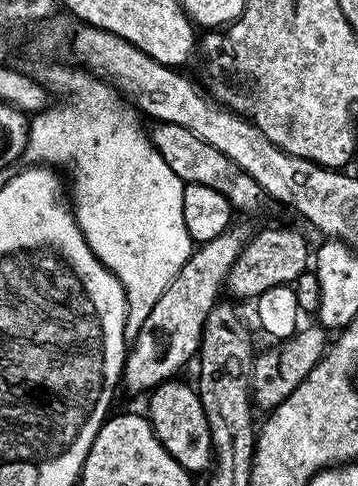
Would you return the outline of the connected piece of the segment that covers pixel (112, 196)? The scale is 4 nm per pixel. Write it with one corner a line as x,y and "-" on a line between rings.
56,66
60,67
48,67
45,69
44,75
42,74
42,82
53,96
60,95
60,104
56,108
54,108
55,106
51,108
51,111
53,110
52,123
56,126
56,131
60,135
48,135
47,114
37,113
31,116
28,125
28,144
24,147
23,158
25,160
28,159
27,162
32,165
47,165
53,169
65,167
72,174
72,183
70,179
70,206
76,216
76,224
82,229
82,233
86,237
90,249
98,257
98,261
102,261
102,265
106,265
106,269
110,269
110,273
114,273
114,277
118,277
118,281
122,285
124,296
128,302
124,341
125,344
131,345
138,337
138,329
142,329
146,317
150,317
150,312
154,309
154,304
158,302
158,297
162,297
162,293
166,293
166,285
170,285
170,281
174,281
178,269
182,269
182,265
186,265
186,261
191,257
194,250
190,233
186,233
186,221
182,221
184,182
178,177
178,173
174,173
174,169
170,169
170,165
166,165
166,161
162,161
162,153
158,153
158,149
152,147
149,132
146,127
144,131
143,125
140,124
140,119
142,120
141,112
125,102
116,88
110,86
109,83
105,83
104,80
96,78
90,72
77,69
75,66

